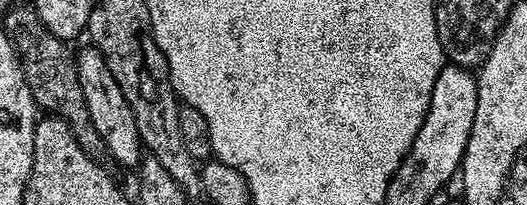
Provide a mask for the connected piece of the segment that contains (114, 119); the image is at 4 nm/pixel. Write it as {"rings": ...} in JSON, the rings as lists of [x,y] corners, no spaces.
{"rings":[[[86,45],[75,55],[79,85],[83,85],[83,97],[87,100],[87,110],[91,113],[91,122],[103,141],[108,158],[113,158],[121,167],[136,168],[143,158],[143,148],[139,137],[139,125],[135,125],[135,113],[131,113],[131,105],[127,105],[127,97],[123,97],[123,89],[111,77],[111,69],[107,69],[107,61],[103,61],[103,53],[92,45]]]}

